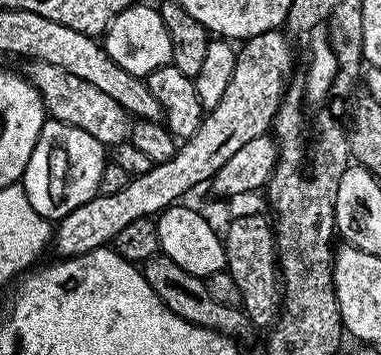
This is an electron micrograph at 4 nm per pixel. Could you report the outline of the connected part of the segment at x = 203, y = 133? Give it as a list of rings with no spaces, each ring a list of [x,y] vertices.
[[[277,29],[264,31],[264,35],[249,37],[241,42],[236,52],[236,67],[232,71],[232,79],[224,90],[224,99],[220,99],[220,103],[216,103],[216,107],[212,107],[203,116],[200,127],[196,127],[196,135],[185,138],[175,148],[172,159],[157,162],[151,169],[144,171],[144,175],[132,177],[120,191],[115,191],[113,195],[98,193],[92,199],[88,199],[88,203],[80,203],[76,211],[61,218],[52,233],[52,249],[58,252],[57,256],[62,259],[78,257],[81,253],[109,246],[126,224],[136,219],[153,218],[161,214],[163,209],[169,209],[171,205],[181,202],[185,198],[182,196],[189,189],[194,189],[205,181],[207,184],[216,175],[216,171],[220,171],[220,167],[224,167],[224,163],[228,163],[228,159],[232,159],[236,151],[240,151],[240,147],[245,147],[251,139],[260,139],[271,132],[274,116],[278,114],[282,97],[286,94],[287,84],[295,68],[296,50],[285,32]]]

